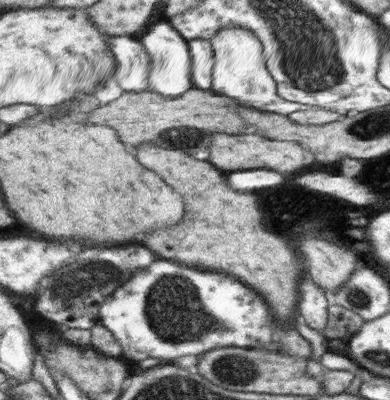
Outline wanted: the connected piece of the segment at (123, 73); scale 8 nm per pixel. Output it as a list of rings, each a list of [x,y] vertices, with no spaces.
[[[130,35],[109,37],[109,54],[115,61],[114,72],[105,82],[115,82],[123,91],[146,91],[148,55],[143,46]]]

